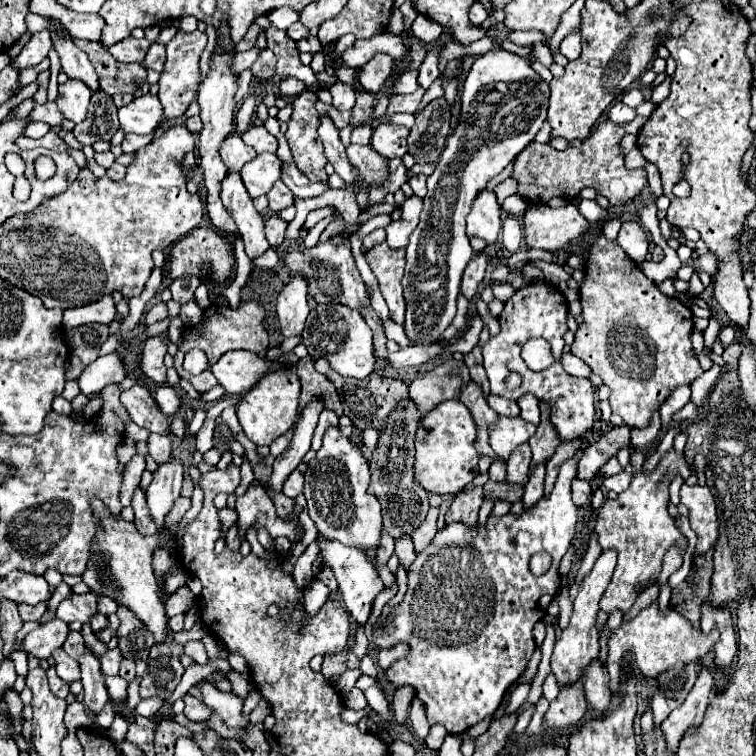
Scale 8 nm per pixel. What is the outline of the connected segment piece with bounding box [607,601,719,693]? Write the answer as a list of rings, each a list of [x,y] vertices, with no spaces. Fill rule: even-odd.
[[[657,601],[651,603],[651,607],[645,607],[639,611],[637,617],[631,621],[619,625],[611,639],[609,639],[609,657],[607,657],[607,671],[611,675],[611,691],[617,693],[619,681],[623,677],[623,657],[625,653],[631,653],[635,659],[635,665],[641,669],[645,677],[657,677],[659,673],[667,671],[675,663],[691,663],[693,659],[701,659],[705,653],[709,653],[719,639],[717,629],[713,629],[709,635],[701,629],[695,629],[681,613],[675,609],[659,609]]]

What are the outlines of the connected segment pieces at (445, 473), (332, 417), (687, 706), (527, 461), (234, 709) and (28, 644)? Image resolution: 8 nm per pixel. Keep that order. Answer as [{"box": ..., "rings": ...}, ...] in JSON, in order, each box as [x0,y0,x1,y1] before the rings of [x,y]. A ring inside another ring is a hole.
[{"box":[413,399,479,495],"rings":[[[457,399],[443,401],[433,411],[429,411],[421,421],[415,439],[417,453],[415,453],[413,473],[415,479],[421,483],[421,487],[435,495],[461,493],[479,473],[477,469],[479,453],[475,451],[473,441],[475,441],[475,423],[469,409],[461,405],[461,401]]]},{"box":[313,409,339,451],"rings":[[[323,409],[323,413],[319,416],[318,425],[313,434],[313,450],[318,451],[319,447],[321,447],[321,437],[325,435],[325,431],[327,431],[327,427],[331,427],[331,425],[337,425],[339,423],[339,417],[333,413],[333,411],[329,411],[329,409]]]},{"box":[661,667,713,755],"rings":[[[701,667],[701,671],[697,673],[697,681],[691,689],[691,693],[685,697],[683,705],[679,705],[675,711],[671,711],[671,715],[661,723],[661,729],[665,733],[669,751],[675,755],[677,745],[683,737],[683,733],[689,727],[697,727],[703,721],[703,713],[709,705],[709,693],[713,689],[713,671],[711,667]]]},{"box":[507,445,531,485],"rings":[[[521,445],[521,449],[517,449],[517,453],[513,453],[513,457],[507,459],[507,483],[521,483],[525,485],[529,479],[529,465],[531,465],[531,453],[529,453],[529,445]]]},{"box":[199,681,247,729],"rings":[[[201,681],[199,687],[201,687],[201,693],[203,693],[205,705],[209,705],[215,713],[219,713],[229,727],[241,729],[241,727],[247,725],[247,721],[241,717],[243,697],[233,695],[233,693],[223,693],[223,691],[215,689],[209,681]]]},{"box":[23,619,69,659],"rings":[[[53,619],[37,627],[23,639],[23,651],[27,653],[27,657],[47,659],[55,649],[63,645],[63,641],[67,639],[67,633],[69,633],[67,623],[61,619]]]}]

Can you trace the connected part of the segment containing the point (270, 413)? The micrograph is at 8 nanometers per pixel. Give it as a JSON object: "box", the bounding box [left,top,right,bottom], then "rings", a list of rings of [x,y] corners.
{"box":[237,367,301,445],"rings":[[[293,367],[267,373],[249,393],[245,393],[245,397],[237,405],[237,419],[247,439],[251,439],[255,445],[271,445],[273,439],[289,431],[297,423],[299,393],[301,393],[301,385]]]}

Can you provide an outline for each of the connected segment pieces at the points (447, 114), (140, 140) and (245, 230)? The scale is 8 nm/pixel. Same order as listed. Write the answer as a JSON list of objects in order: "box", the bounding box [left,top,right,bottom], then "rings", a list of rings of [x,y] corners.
[{"box":[409,97,451,165],"rings":[[[443,97],[431,101],[419,115],[409,133],[409,155],[419,165],[435,163],[445,149],[451,131],[451,109]]]},{"box":[123,133,151,153],"rings":[[[129,133],[129,135],[125,135],[125,139],[123,139],[123,153],[135,153],[137,149],[145,147],[147,143],[151,143],[151,135],[141,137],[141,135]]]},{"box":[221,173,271,259],"rings":[[[229,173],[225,177],[225,181],[221,183],[221,199],[225,209],[231,213],[231,217],[235,219],[241,239],[245,243],[245,253],[249,255],[249,259],[257,259],[261,257],[271,245],[265,239],[265,221],[263,217],[255,211],[253,207],[253,199],[249,197],[249,193],[245,191],[245,185],[239,177],[239,173]]]}]

